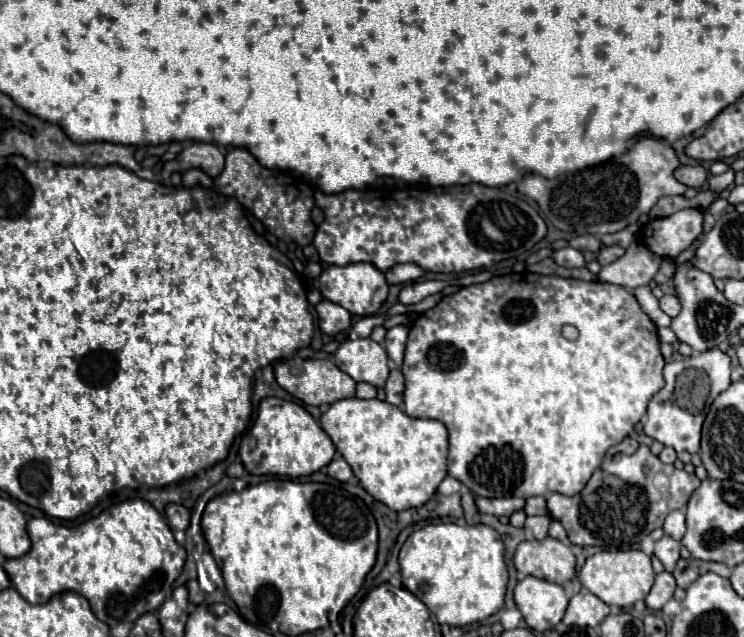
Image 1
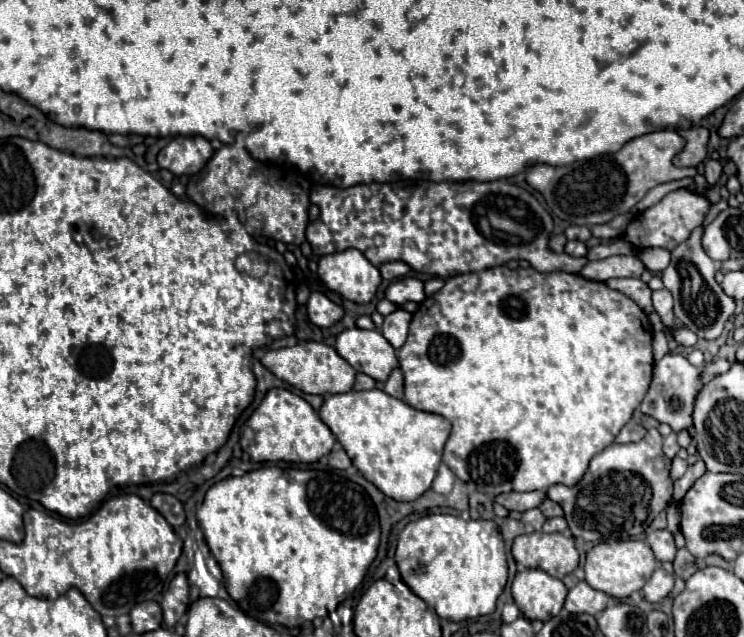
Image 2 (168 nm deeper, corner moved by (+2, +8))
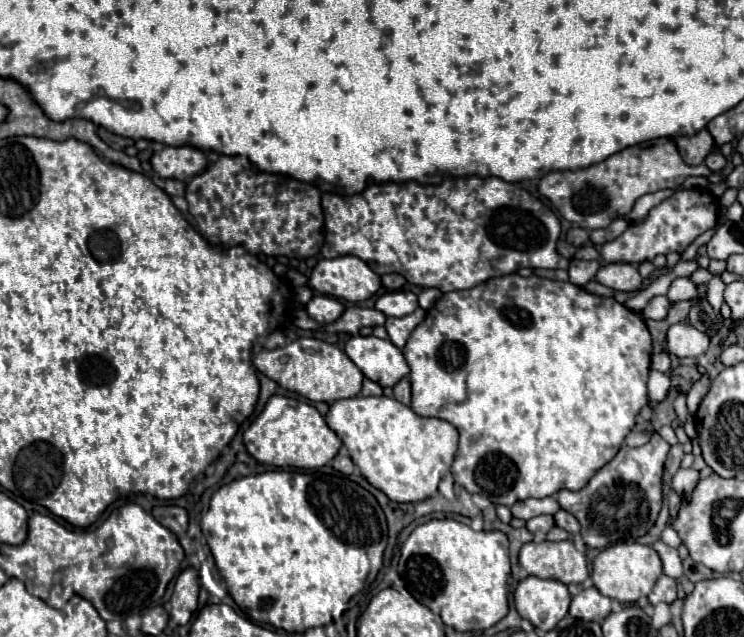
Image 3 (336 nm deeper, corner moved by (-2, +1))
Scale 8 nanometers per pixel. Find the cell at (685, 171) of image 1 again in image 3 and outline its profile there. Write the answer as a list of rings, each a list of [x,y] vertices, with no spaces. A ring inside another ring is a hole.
[[[701,130],[695,136],[679,136],[675,138],[675,144],[679,148],[679,154],[683,156],[683,160],[687,164],[701,164],[705,160],[705,156],[711,152],[713,148],[713,138],[709,134],[709,130]]]

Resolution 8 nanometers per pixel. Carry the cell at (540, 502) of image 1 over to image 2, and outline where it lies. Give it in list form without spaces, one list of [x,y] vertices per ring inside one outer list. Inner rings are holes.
[[[543,499],[543,503],[539,505],[539,509],[543,511],[545,517],[557,517],[557,515],[563,515],[563,509],[561,509],[557,503],[553,503],[551,499]]]

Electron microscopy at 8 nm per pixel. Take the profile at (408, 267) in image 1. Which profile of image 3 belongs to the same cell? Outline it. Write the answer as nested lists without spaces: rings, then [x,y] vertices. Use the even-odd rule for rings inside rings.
[[[385,274],[383,276],[383,286],[387,290],[401,290],[405,286],[405,278],[401,274]]]

